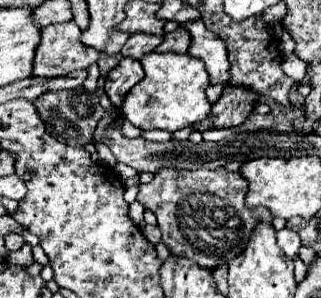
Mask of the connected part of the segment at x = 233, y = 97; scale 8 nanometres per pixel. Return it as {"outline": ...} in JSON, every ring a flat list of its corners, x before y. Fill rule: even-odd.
{"outline":[[227,86,221,94,221,98,213,104,211,114,207,120,195,126,195,130,203,132,209,128,231,128,245,122,249,112,253,110,253,104,257,102,259,94,253,90,243,90,239,86]]}

